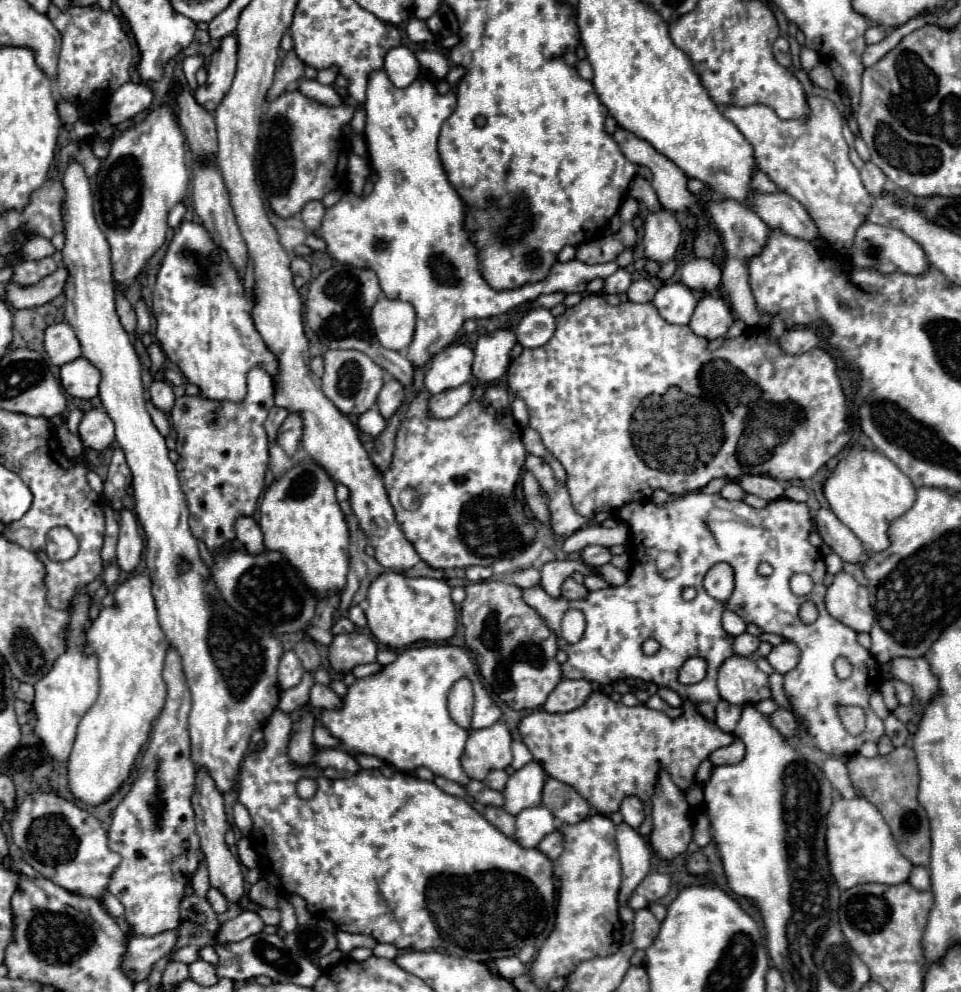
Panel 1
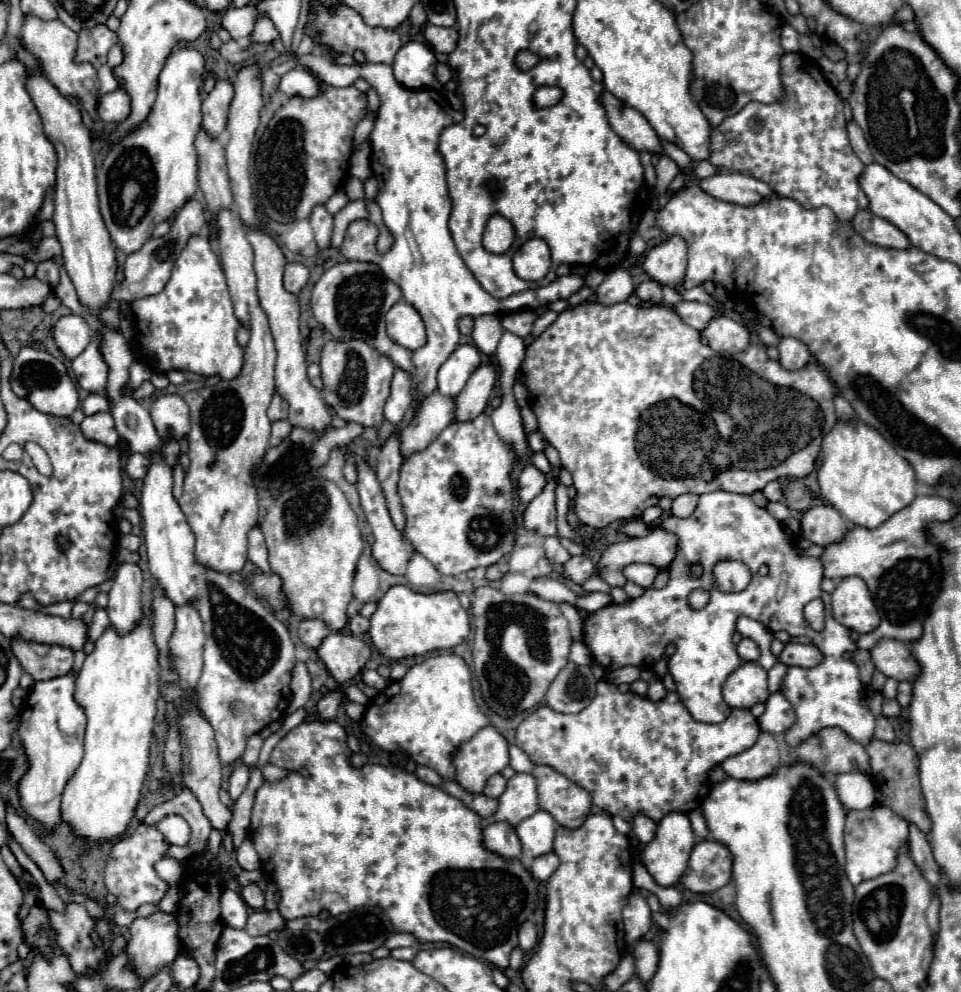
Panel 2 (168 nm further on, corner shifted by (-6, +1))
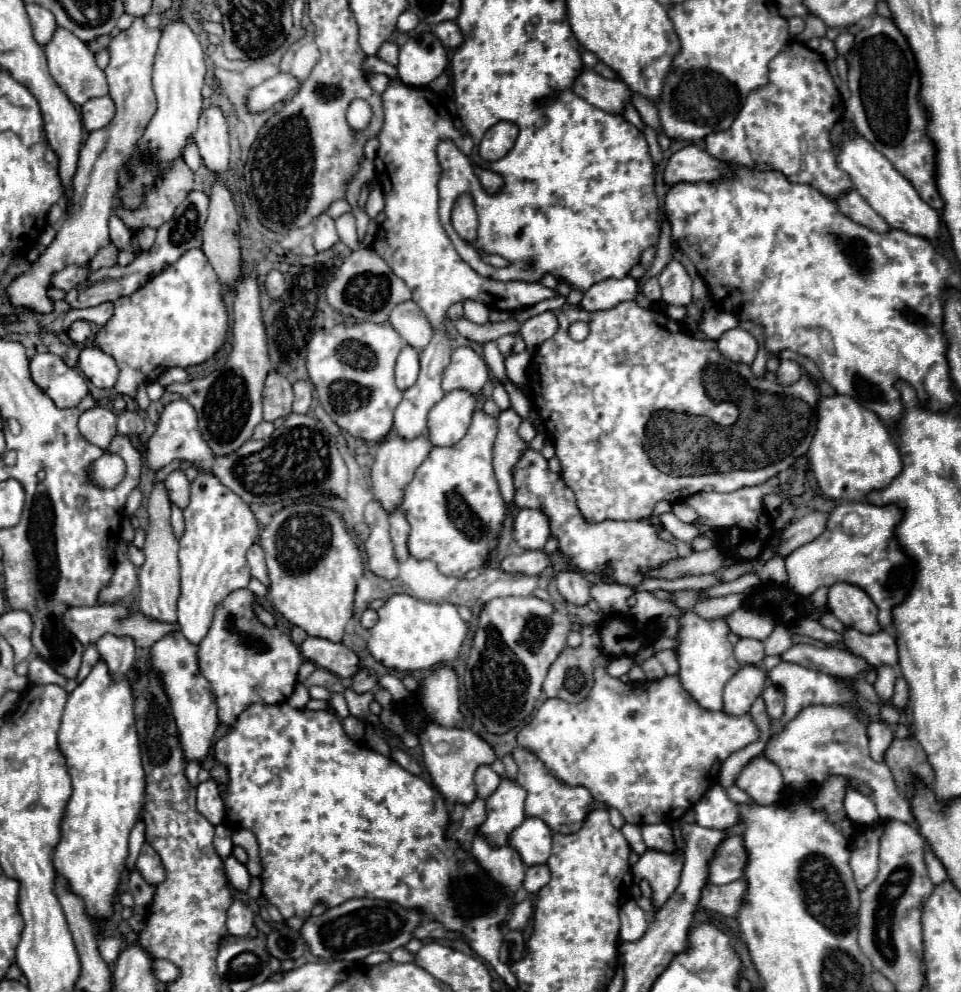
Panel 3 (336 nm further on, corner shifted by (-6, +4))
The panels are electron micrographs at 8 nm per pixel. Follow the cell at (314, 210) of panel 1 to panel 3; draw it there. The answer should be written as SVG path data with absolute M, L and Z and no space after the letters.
M321 214L315 220L315 236L313 236L315 250L317 252L329 250L337 240L339 240L339 236L337 236L337 230L335 230L335 220L329 218L327 214Z

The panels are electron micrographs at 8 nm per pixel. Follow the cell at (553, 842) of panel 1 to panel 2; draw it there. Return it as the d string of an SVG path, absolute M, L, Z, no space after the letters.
M551 851L551 853L545 853L545 855L537 857L537 859L533 859L531 873L533 873L535 879L547 881L551 877L551 873L557 869L557 865L559 865L559 857L557 857L557 853Z

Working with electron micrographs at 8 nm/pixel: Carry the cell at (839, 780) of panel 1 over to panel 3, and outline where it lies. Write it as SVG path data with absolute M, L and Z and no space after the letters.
M849 788L845 796L845 812L851 822L861 826L875 826L879 822L877 808L869 796L863 796L859 790Z

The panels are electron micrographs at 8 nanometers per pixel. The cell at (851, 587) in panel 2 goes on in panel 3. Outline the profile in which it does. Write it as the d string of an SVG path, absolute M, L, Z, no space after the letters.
M833 584L829 588L827 608L849 628L865 634L875 634L881 630L877 622L877 606L861 588L853 584Z

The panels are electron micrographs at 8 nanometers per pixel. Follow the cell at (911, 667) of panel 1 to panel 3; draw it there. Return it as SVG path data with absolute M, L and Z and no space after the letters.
M845 628L843 632L843 646L865 658L871 666L895 666L897 664L897 642L895 636L881 630L877 634L863 634L853 628Z

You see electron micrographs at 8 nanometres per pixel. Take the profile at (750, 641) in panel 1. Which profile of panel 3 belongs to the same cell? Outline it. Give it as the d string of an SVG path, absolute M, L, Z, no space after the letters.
M741 638L735 644L735 658L739 664L761 664L765 654L763 654L763 642L753 640L753 638Z

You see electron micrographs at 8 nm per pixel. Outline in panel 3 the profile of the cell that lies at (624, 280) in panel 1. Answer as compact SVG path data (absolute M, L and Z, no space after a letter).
M625 276L625 278L609 278L605 282L599 282L599 284L593 284L583 300L579 302L579 306L583 310L589 310L589 312L597 312L597 310L609 310L625 300L635 300L635 294L637 294L637 282L631 278L631 276Z

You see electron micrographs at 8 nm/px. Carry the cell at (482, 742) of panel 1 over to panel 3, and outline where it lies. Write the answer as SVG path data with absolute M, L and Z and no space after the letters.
M431 722L419 734L419 742L423 748L425 768L433 780L435 788L439 790L439 794L445 798L445 802L449 806L473 802L477 798L475 782L473 782L475 768L481 764L493 764L493 760L497 758L495 750L469 728L445 728L435 722Z

